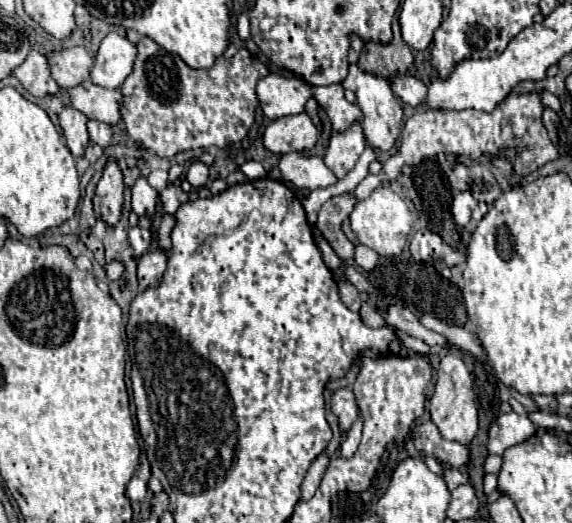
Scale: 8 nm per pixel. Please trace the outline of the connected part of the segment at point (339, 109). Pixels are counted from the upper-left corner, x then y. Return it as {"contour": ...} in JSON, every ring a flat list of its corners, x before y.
{"contour":[[331,85,331,87,311,87,315,101,325,109,329,115,333,129,343,131,349,129,355,121,363,119,363,113,359,113,359,107,353,103,347,103,343,97,343,87,341,85]]}

